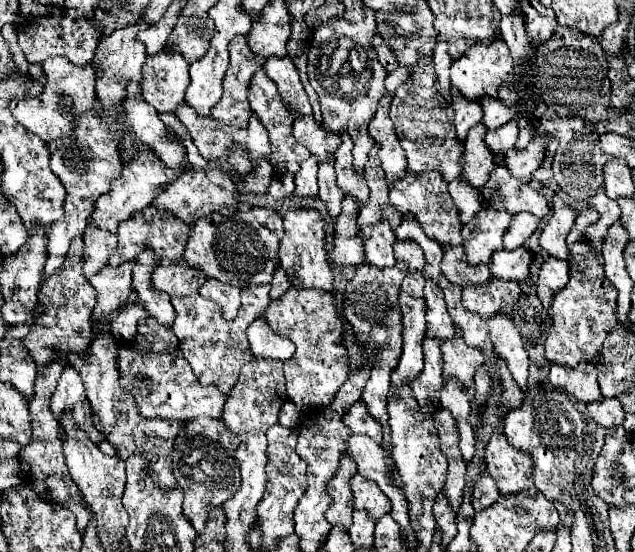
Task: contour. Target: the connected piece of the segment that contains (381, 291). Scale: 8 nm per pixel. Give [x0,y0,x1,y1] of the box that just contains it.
[344,261,406,439]

